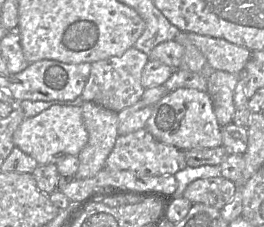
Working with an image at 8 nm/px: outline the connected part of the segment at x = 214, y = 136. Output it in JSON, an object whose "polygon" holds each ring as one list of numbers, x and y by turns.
{"polygon":[[179,88,168,92,154,105,146,129,158,141,182,151,223,146,221,127,217,122,209,94,193,88]]}

